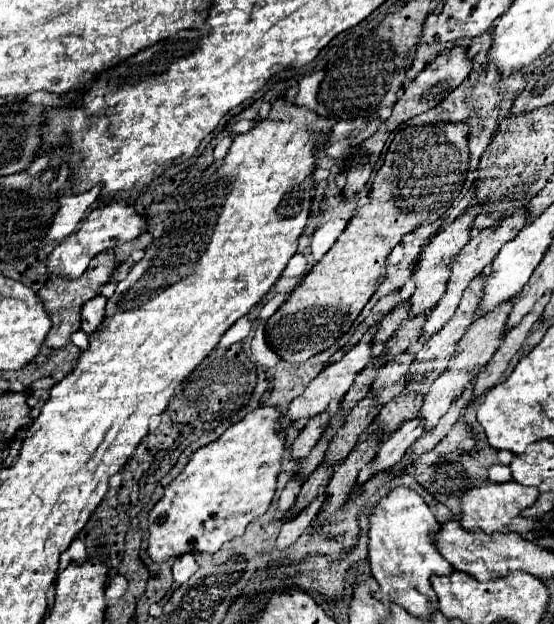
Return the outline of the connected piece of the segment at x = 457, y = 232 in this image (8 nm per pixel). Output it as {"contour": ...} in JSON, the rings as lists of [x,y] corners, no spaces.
{"contour":[[[482,204],[478,206],[472,206],[468,208],[464,214],[460,214],[452,224],[448,224],[444,230],[440,230],[432,240],[430,244],[426,246],[426,250],[422,252],[420,256],[420,262],[418,262],[418,270],[414,272],[414,280],[416,280],[416,292],[412,294],[410,302],[412,302],[412,308],[410,308],[410,316],[414,314],[422,314],[430,308],[434,308],[440,300],[440,296],[444,294],[444,288],[448,284],[448,276],[452,274],[452,260],[456,258],[456,254],[460,252],[460,248],[464,248],[464,244],[470,240],[470,232],[472,232],[472,222],[474,218],[482,212]]]}

